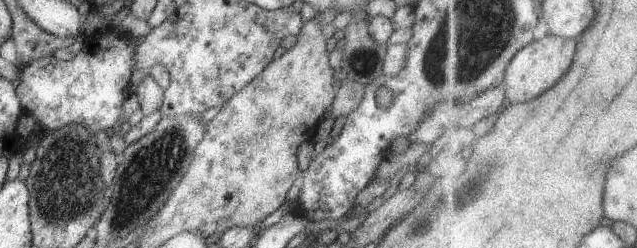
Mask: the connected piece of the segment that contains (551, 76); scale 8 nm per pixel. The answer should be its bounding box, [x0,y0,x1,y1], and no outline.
[506,32,579,103]

